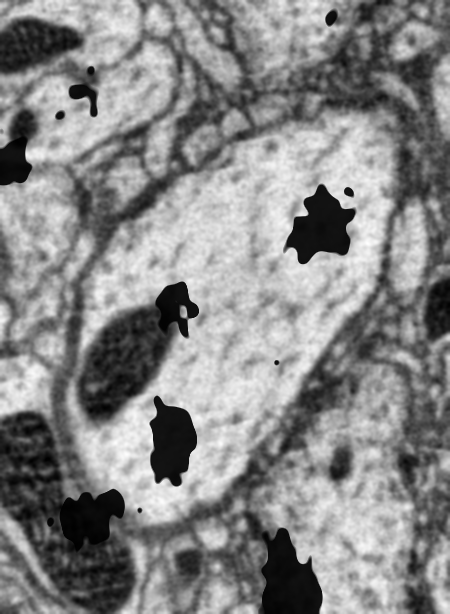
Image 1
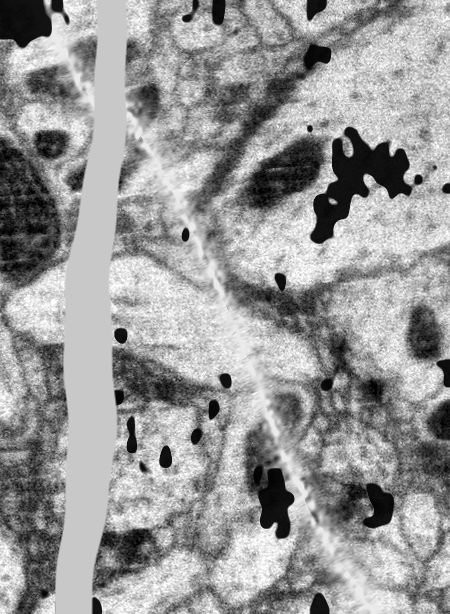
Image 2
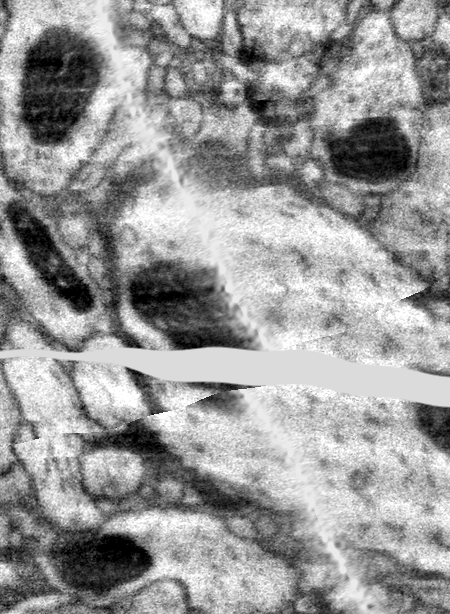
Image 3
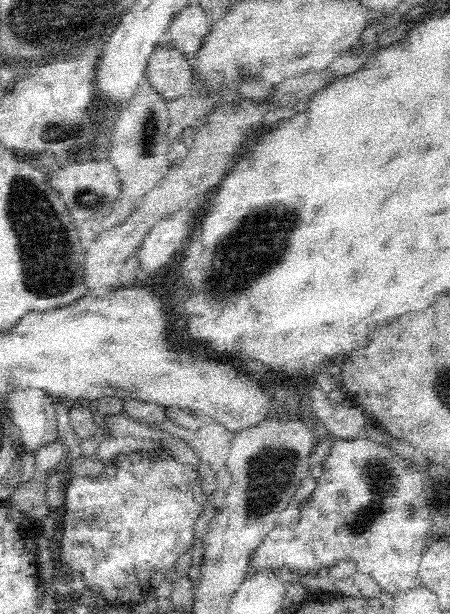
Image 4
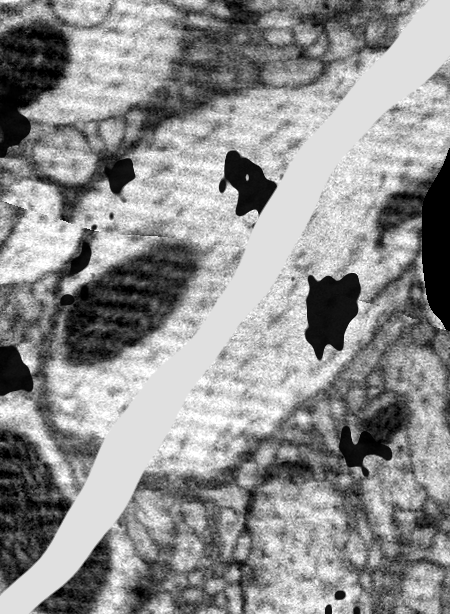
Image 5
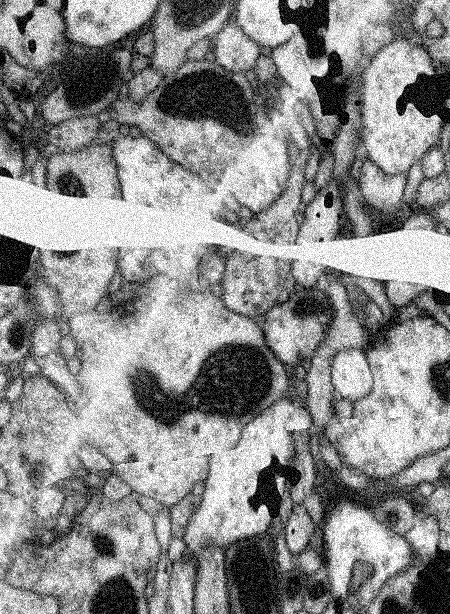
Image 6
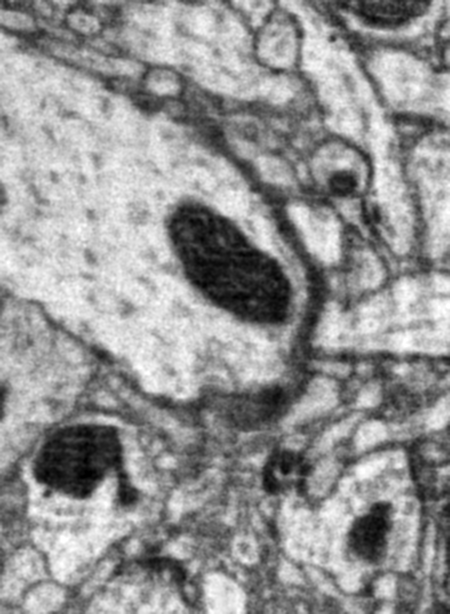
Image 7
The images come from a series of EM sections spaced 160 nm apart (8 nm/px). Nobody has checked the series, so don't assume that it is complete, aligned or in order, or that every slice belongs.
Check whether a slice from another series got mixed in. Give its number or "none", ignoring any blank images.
6

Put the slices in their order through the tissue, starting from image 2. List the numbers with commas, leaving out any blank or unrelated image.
2, 4, 7, 3, 5, 1

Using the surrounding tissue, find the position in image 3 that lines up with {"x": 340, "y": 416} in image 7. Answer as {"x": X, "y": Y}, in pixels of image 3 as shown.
{"x": 100, "y": 208}

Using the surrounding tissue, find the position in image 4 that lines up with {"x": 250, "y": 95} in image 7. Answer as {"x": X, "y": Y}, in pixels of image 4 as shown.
{"x": 191, "y": 121}

